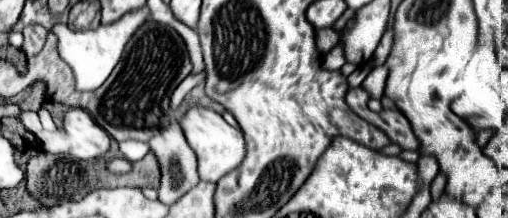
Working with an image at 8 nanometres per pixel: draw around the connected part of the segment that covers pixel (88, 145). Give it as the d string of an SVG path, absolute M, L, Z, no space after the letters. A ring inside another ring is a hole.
M69 109L65 113L65 123L61 131L41 131L41 149L55 155L71 155L75 159L85 159L85 153L107 153L109 135L93 121L93 117L83 109Z

